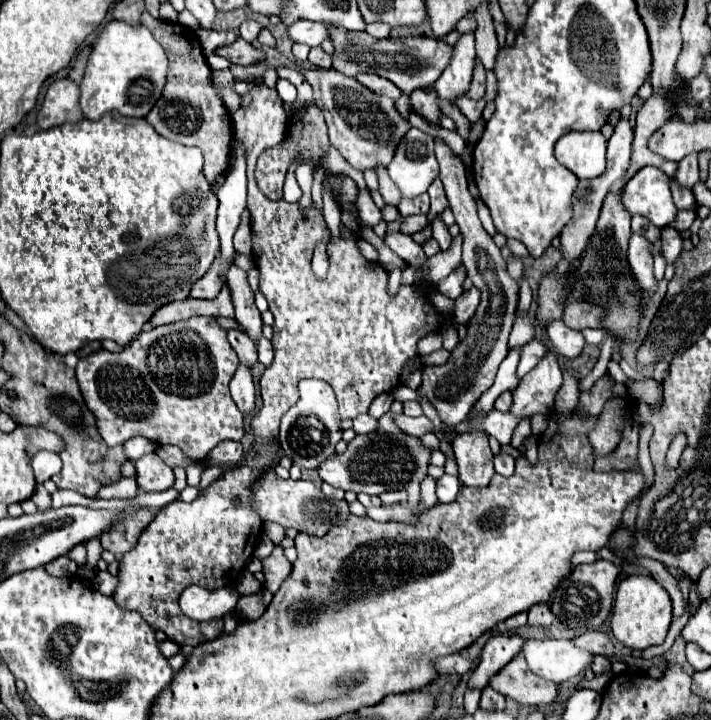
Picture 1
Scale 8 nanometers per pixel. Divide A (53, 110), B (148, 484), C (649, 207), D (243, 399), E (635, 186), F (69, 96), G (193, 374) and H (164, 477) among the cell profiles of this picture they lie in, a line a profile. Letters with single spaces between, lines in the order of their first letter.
A F
B H
C E
D
G

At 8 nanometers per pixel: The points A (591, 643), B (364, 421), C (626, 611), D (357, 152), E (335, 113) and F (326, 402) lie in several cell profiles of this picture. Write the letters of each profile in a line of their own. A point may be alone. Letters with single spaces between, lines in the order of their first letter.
A
B
C
D E
F

